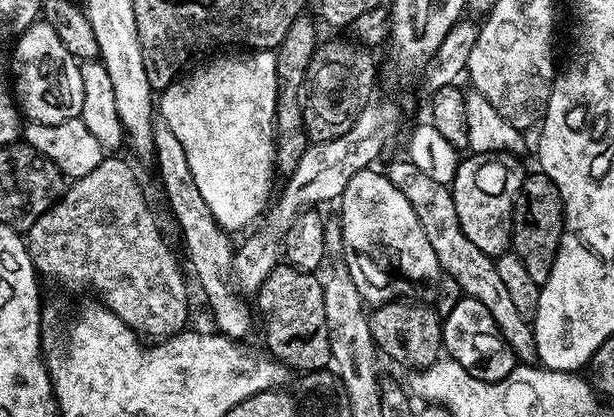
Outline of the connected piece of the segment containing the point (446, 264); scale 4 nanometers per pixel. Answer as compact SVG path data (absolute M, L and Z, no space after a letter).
M401 159L392 161L384 168L384 175L390 179L392 186L396 186L396 190L400 190L400 194L404 194L404 198L408 198L412 210L416 210L416 218L428 242L432 242L432 250L436 250L439 269L456 278L469 299L484 302L484 307L488 309L488 314L492 314L504 342L508 342L515 361L533 365L538 360L538 351L531 321L522 316L520 310L516 310L508 289L500 279L497 263L488 254L476 250L476 246L472 246L472 242L468 242L468 238L460 230L453 191L447 185L428 178L428 174L411 164L409 159Z

